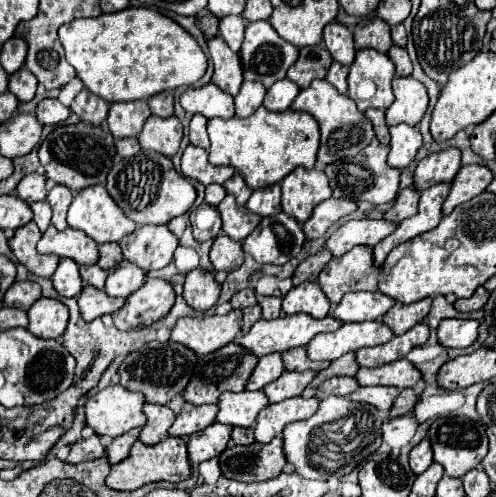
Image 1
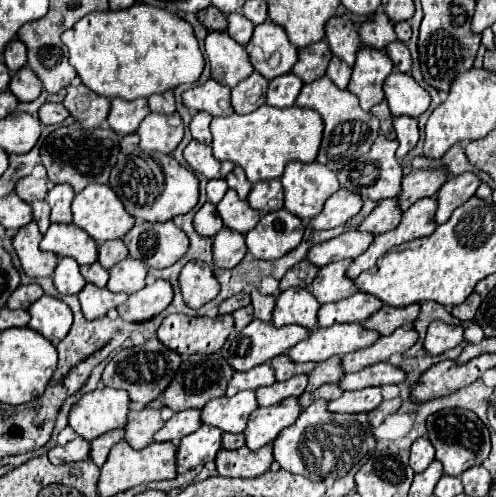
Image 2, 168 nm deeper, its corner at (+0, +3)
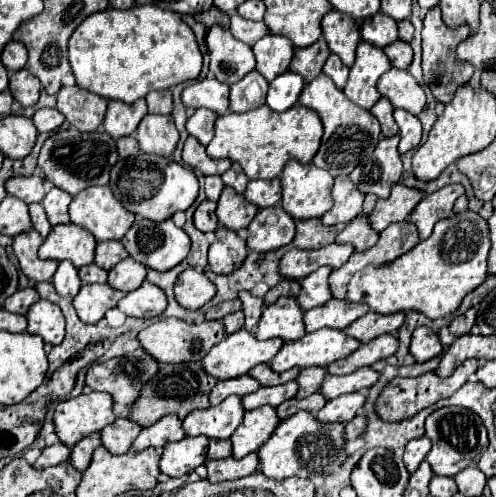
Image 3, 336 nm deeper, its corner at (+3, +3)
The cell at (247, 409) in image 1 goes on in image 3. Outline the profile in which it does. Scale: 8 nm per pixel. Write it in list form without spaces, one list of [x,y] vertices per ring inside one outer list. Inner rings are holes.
[[[231,395],[215,407],[189,413],[183,421],[183,429],[189,437],[205,435],[209,439],[229,439],[241,425],[243,413],[245,411],[241,407],[241,399]]]

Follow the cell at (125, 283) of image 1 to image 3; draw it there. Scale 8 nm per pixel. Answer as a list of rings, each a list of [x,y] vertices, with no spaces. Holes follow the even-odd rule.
[[[127,257],[109,271],[107,283],[117,291],[129,293],[129,291],[135,291],[145,281],[145,277],[147,277],[147,267]]]

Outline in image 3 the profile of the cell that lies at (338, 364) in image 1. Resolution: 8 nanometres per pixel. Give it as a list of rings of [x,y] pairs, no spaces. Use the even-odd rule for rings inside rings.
[[[309,367],[309,369],[303,369],[297,377],[297,383],[299,383],[299,391],[295,395],[295,399],[305,399],[313,393],[319,391],[319,385],[323,381],[323,377],[327,375],[327,369],[323,367]]]

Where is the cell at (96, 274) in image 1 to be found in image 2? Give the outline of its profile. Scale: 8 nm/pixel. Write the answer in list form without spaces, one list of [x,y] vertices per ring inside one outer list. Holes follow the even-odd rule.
[[[92,263],[92,265],[86,265],[86,267],[80,267],[80,273],[84,275],[84,279],[88,283],[94,283],[96,287],[106,287],[106,281],[108,281],[108,271],[98,265],[98,263]]]

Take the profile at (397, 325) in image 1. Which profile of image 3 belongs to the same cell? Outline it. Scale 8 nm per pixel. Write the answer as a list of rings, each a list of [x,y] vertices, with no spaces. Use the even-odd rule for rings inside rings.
[[[369,311],[367,315],[363,315],[361,319],[353,321],[345,333],[353,339],[357,339],[359,343],[369,343],[371,339],[391,333],[395,335],[397,329],[403,325],[405,315],[403,313],[393,313],[393,315],[381,315],[381,313],[373,313]]]

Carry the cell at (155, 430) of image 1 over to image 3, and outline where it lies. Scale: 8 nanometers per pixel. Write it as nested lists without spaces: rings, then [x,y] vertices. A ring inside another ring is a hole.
[[[119,417],[119,419],[115,419],[115,423],[107,425],[101,431],[101,445],[113,455],[123,455],[129,451],[131,443],[139,435],[139,431],[141,431],[141,427],[137,423],[129,421],[127,417]]]

